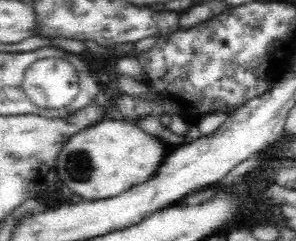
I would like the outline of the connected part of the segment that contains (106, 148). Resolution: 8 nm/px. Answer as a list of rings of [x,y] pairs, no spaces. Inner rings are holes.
[[[101,120],[68,139],[57,156],[55,171],[59,184],[66,184],[82,200],[112,198],[150,180],[166,158],[166,146],[132,122]]]

